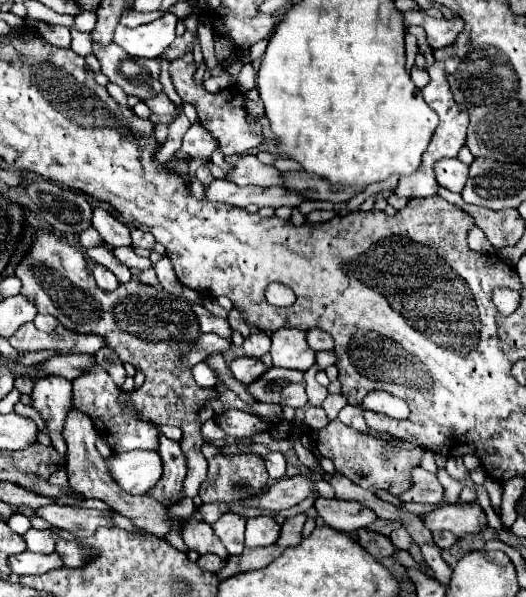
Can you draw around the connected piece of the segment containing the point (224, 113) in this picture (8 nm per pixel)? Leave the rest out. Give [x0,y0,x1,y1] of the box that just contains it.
[169,53,261,155]

